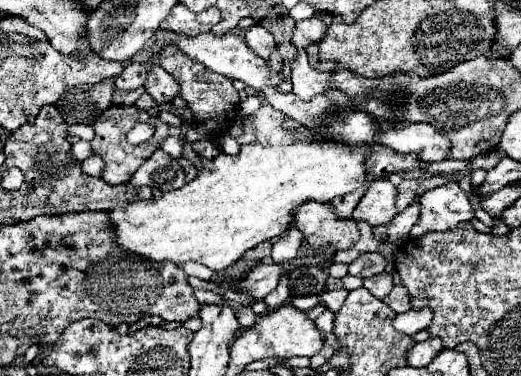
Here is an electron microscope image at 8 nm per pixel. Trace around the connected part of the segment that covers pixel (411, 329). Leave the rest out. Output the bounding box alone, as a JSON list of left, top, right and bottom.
[393,308,433,336]

